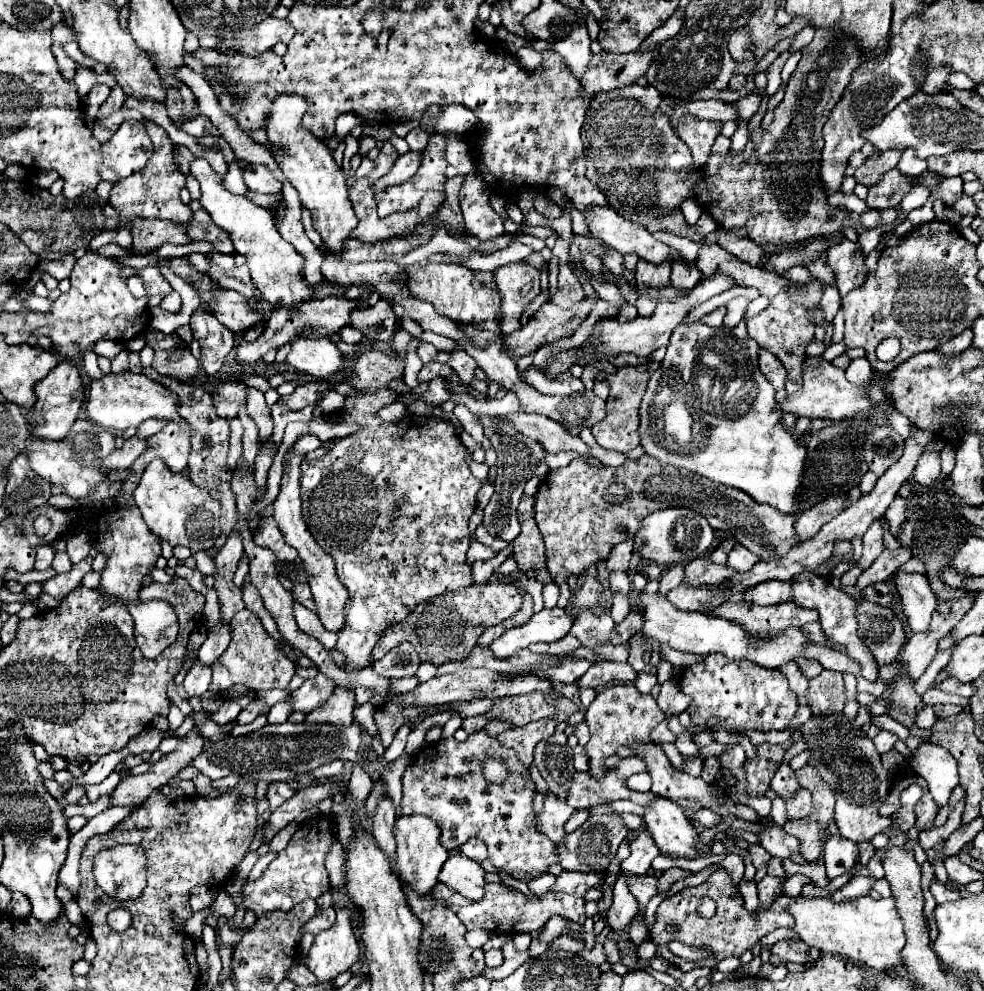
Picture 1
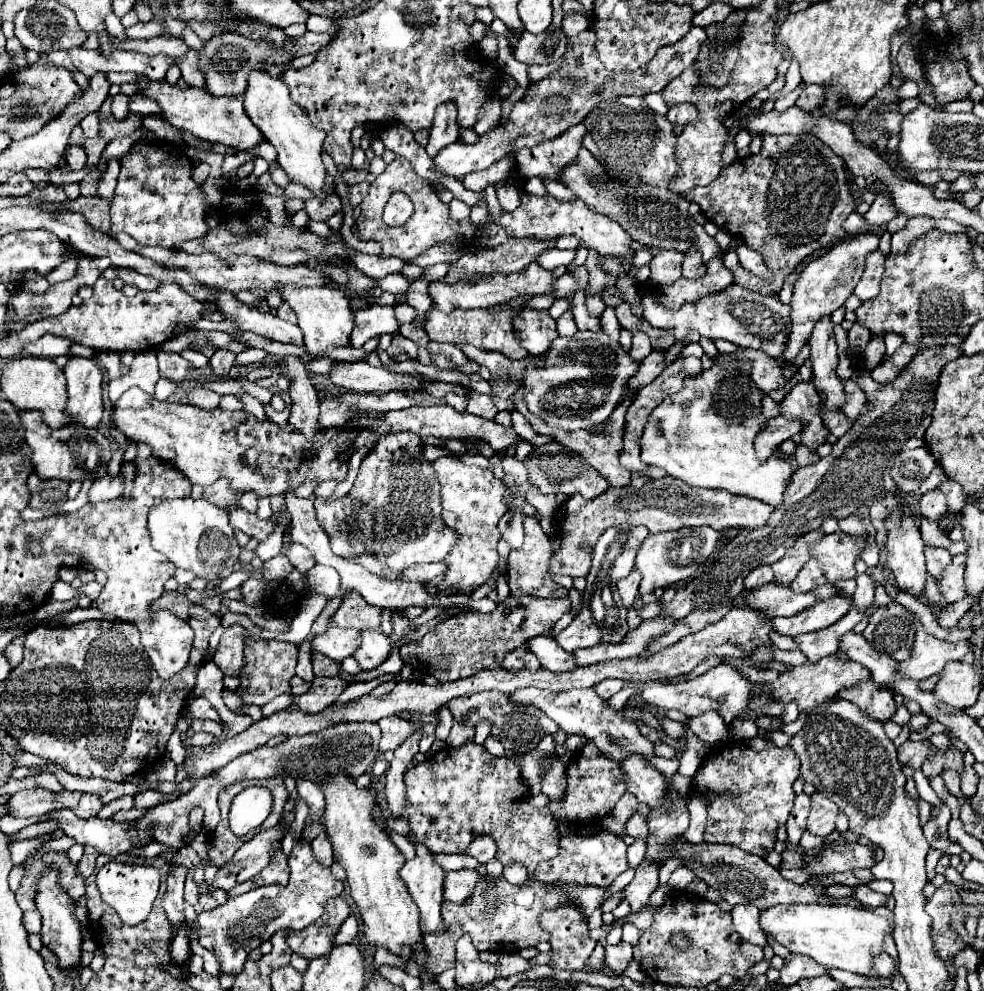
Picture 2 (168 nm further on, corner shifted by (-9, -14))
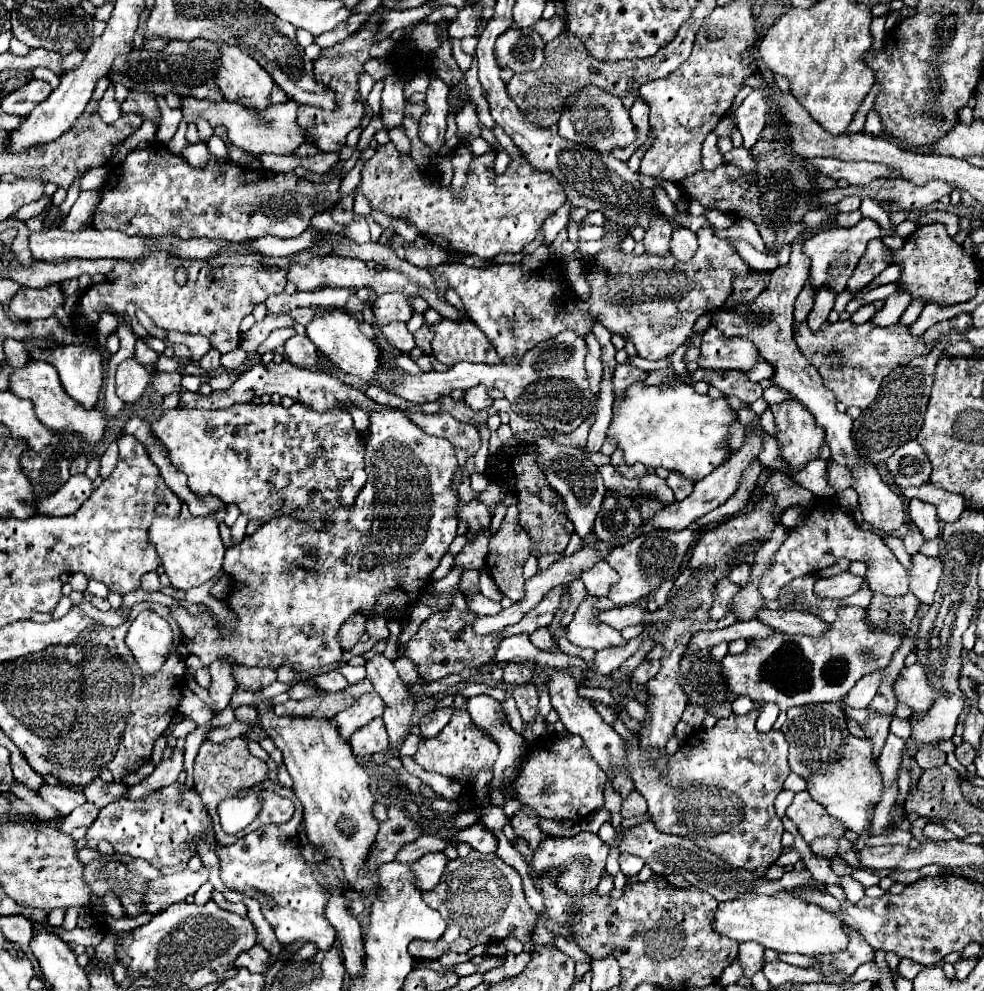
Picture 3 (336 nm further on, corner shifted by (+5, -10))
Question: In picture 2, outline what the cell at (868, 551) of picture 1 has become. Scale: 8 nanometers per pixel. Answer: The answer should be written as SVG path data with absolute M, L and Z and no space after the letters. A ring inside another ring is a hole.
M858 576L856 582L858 582L858 588L852 594L852 606L864 612L874 602L874 580L870 576Z

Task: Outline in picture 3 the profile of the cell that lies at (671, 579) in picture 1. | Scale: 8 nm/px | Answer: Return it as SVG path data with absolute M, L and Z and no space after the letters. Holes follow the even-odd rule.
M540 628L536 632L530 634L530 640L536 648L540 650L548 650L548 652L560 652L560 646L556 644L556 640L552 638L552 634L548 632L548 628Z

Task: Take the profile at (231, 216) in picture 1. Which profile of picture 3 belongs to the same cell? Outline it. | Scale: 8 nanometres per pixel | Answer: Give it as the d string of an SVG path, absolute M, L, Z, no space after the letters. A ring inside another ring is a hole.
M342 310L320 312L306 326L306 336L314 342L314 346L318 348L318 352L322 356L326 356L340 370L362 378L366 384L374 384L378 380L376 370L380 368L380 352L378 352L376 344L360 332L358 322L352 318L352 314L346 314Z

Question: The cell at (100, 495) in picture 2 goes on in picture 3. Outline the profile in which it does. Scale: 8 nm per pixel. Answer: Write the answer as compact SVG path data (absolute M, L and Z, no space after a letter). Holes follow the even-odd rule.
M84 474L70 476L68 482L50 498L42 498L40 502L34 502L36 514L50 514L50 516L68 516L76 512L94 492L92 480Z

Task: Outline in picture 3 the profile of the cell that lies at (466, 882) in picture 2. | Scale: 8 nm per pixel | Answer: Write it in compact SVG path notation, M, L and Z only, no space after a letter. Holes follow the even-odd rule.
M442 852L436 854L426 854L420 860L416 860L414 864L410 864L414 874L416 874L416 886L422 892L434 890L448 866L448 856Z

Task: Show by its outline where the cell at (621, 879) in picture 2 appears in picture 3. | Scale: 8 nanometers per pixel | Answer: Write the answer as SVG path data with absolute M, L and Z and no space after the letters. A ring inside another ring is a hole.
M605 822L599 832L598 832L598 836L600 837L600 839L607 844L609 847L611 846L616 846L618 845L618 835L616 833L616 831L614 830L614 828L611 825L611 822Z

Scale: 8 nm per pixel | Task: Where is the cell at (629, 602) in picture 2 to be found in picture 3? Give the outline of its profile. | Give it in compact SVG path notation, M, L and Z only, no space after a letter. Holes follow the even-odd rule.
M598 562L592 570L586 570L580 580L586 584L588 594L594 596L608 596L608 590L612 584L616 584L620 580L620 576L616 574L616 570L612 570L606 562Z

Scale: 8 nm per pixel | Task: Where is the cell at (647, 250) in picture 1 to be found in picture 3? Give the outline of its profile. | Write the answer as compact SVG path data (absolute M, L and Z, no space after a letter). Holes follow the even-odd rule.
M388 142L386 146L378 146L378 148L376 148L376 152L374 152L374 156L372 156L370 160L366 160L366 162L364 162L364 168L362 168L362 174L360 174L360 184L358 184L358 188L356 188L356 194L366 196L366 198L370 200L372 210L380 210L380 212L384 212L384 214L386 214L386 216L390 216L390 218L400 218L400 220L406 220L406 222L414 224L414 226L422 232L422 236L424 236L424 238L428 238L432 244L436 244L436 246L444 248L444 250L446 250L446 252L450 252L450 254L452 254L452 252L476 254L476 256L480 256L480 258L490 258L490 260L492 260L494 256L498 256L500 252L512 252L512 254L516 254L516 252L522 252L522 246L530 244L530 242L538 236L538 230L540 230L542 222L544 222L550 214L554 214L560 206L564 206L564 204L566 204L566 194L564 194L564 188L560 186L560 182L558 182L552 174L542 174L542 172L534 170L534 168L532 168L532 166L530 166L524 158L520 158L520 160L512 160L512 162L508 164L506 172L504 172L502 176L496 176L496 174L494 174L494 170L492 170L494 156L496 156L496 152L488 152L488 154L482 154L482 156L478 156L478 158L474 158L474 160L470 162L470 172L468 172L468 182L466 182L466 186L464 186L464 196L462 196L462 198L454 198L454 196L452 196L450 185L444 186L439 180L433 180L434 176L432 176L432 182L426 182L426 180L424 180L422 170L414 164L414 160L412 160L410 156L402 156L402 154L398 154L398 150L394 148L394 144L392 144L392 142Z

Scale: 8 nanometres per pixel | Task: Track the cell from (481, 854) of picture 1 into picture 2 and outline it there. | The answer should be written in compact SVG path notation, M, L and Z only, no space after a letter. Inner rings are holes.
M484 834L484 836L478 836L478 838L474 838L470 842L470 846L466 848L466 854L476 858L478 862L486 864L486 862L490 862L496 856L496 844L494 844L492 836Z

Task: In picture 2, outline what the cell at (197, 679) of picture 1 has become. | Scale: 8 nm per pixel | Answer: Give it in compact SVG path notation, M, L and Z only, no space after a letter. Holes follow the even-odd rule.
M192 698L188 710L190 710L192 718L208 718L208 720L216 720L216 722L220 722L218 712L214 710L214 706L212 706L206 698Z

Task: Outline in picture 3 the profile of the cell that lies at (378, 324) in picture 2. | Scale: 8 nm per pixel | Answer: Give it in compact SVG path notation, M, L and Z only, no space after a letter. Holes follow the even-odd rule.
M382 294L374 304L372 312L376 316L376 322L380 326L390 324L390 322L408 322L412 318L412 306L410 306L410 296L406 294Z

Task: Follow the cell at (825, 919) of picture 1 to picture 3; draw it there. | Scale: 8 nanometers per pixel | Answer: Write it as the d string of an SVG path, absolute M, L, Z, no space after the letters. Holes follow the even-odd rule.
M786 892L776 896L762 894L744 894L730 902L720 902L714 916L714 930L724 934L736 942L754 940L764 948L786 952L786 954L808 954L808 956L824 956L838 954L848 946L848 934L844 932L844 922L816 904L802 902Z

